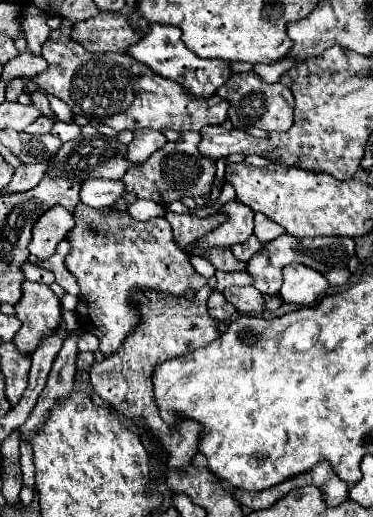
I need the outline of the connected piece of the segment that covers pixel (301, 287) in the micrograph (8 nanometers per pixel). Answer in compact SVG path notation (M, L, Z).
M289 265L283 271L283 287L279 295L285 303L313 305L329 289L329 281L319 271L301 265Z

